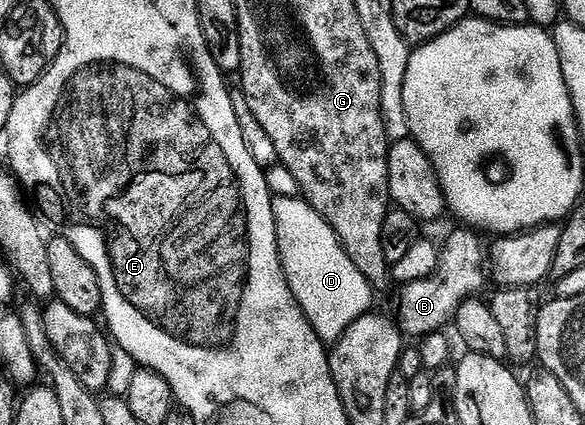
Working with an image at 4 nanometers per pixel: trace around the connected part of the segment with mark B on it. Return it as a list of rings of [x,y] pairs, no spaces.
[[[458,228],[447,238],[447,250],[439,255],[437,276],[422,278],[416,282],[406,283],[399,294],[399,320],[397,326],[408,339],[421,340],[427,334],[438,334],[444,329],[443,325],[450,323],[455,317],[457,308],[468,298],[478,295],[479,289],[485,282],[485,246],[479,243],[480,235],[469,228]]]

